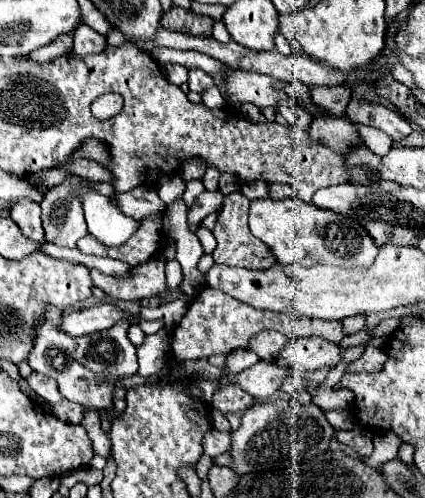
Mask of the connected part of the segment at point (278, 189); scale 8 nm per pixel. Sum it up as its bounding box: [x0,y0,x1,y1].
[270,183,294,199]

